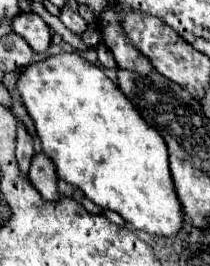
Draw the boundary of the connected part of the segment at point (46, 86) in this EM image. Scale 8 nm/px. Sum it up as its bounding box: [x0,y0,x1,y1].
[16,52,182,236]

